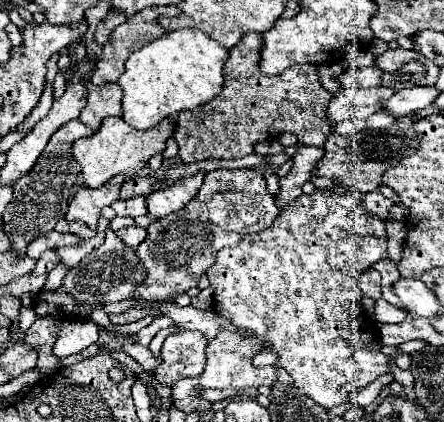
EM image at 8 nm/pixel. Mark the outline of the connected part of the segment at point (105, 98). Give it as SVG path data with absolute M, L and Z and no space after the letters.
M86 82L86 88L88 88L88 104L80 114L80 120L86 126L98 130L104 118L122 116L122 88L118 84L94 86L92 82Z

